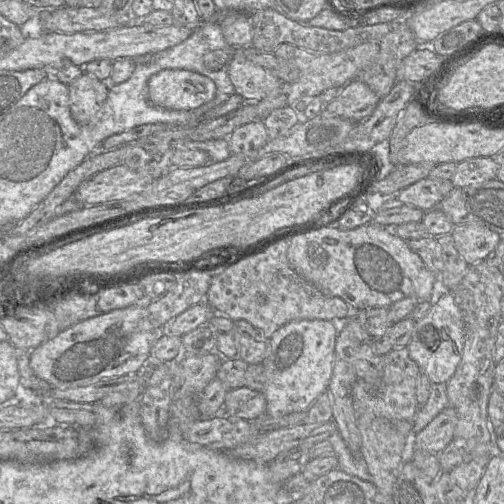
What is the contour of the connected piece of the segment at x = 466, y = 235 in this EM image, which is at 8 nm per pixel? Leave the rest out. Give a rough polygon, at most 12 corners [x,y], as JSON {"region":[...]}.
{"region":[[474,223],[454,226],[457,251],[469,266],[484,261],[503,239]]}

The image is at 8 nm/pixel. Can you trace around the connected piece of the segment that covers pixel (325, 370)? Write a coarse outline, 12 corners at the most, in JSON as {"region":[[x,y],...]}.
{"region":[[303,319],[271,336],[266,414],[327,390],[339,326]]}

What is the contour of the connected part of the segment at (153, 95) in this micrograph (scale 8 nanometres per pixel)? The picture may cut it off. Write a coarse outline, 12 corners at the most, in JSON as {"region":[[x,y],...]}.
{"region":[[164,69],[147,83],[148,100],[192,110],[217,94],[199,73]]}

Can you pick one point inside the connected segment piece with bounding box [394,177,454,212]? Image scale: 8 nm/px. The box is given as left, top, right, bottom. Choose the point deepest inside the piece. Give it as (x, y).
(426, 194)

